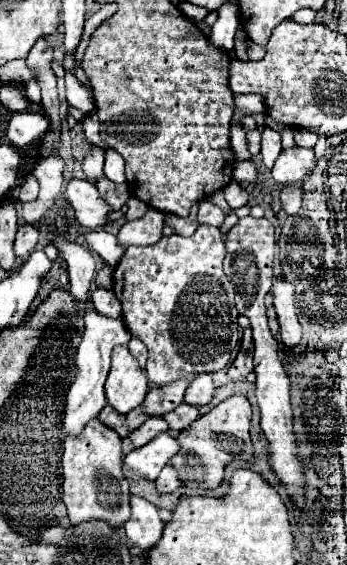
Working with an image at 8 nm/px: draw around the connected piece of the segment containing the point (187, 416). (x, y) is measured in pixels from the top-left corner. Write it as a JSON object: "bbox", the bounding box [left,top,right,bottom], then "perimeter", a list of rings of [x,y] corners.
{"bbox":[164,403,200,431],"perimeter":[[[182,403],[182,405],[176,407],[174,411],[166,413],[164,419],[168,421],[168,425],[170,425],[172,431],[182,431],[182,429],[186,429],[198,415],[200,415],[200,413],[198,413],[196,407],[188,405],[188,403]]]}

